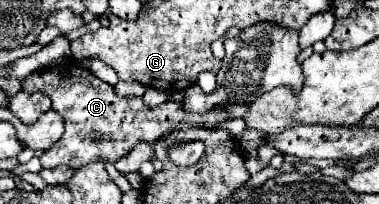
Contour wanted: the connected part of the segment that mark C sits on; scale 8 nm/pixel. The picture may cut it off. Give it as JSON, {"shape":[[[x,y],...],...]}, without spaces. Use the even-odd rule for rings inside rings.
{"shape":[[[74,58],[62,60],[54,66],[40,68],[28,74],[22,80],[22,92],[34,94],[42,92],[50,96],[52,110],[56,110],[66,124],[64,136],[54,144],[54,148],[46,150],[40,156],[42,168],[80,168],[90,162],[118,162],[130,150],[140,144],[154,144],[166,134],[174,130],[188,130],[188,128],[220,128],[222,122],[230,120],[228,110],[222,106],[214,106],[204,114],[192,114],[182,108],[182,102],[168,98],[160,106],[148,106],[142,98],[136,96],[118,96],[114,86],[96,78],[88,68],[78,64]]]}

